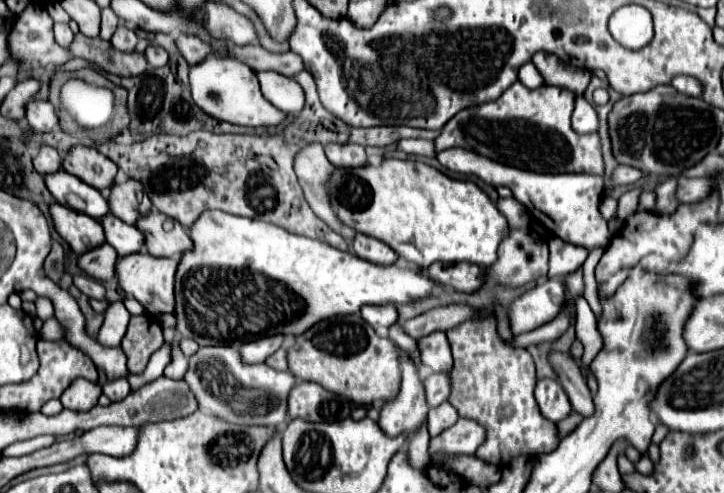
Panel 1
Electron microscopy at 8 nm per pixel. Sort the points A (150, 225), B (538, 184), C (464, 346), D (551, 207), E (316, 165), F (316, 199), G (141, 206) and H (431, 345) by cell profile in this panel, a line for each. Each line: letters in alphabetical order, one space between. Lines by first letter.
A
B D
C
E F
G
H

